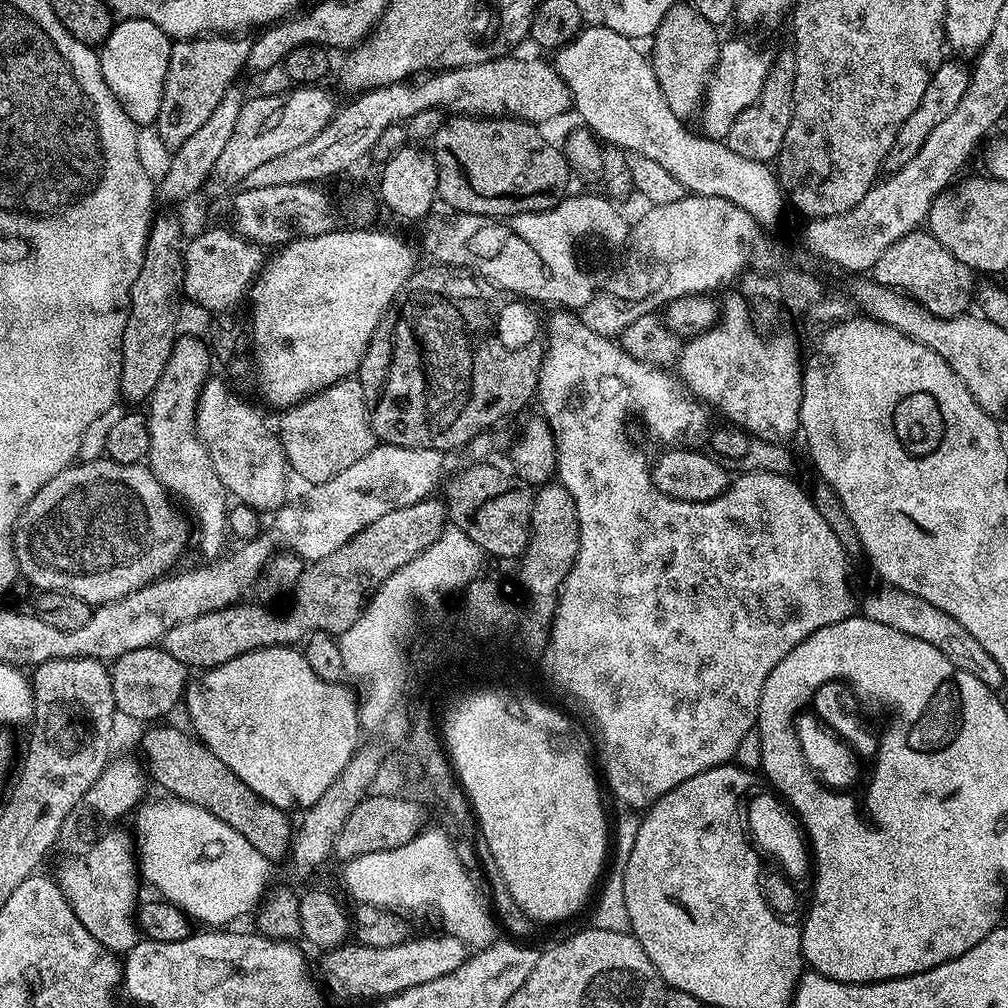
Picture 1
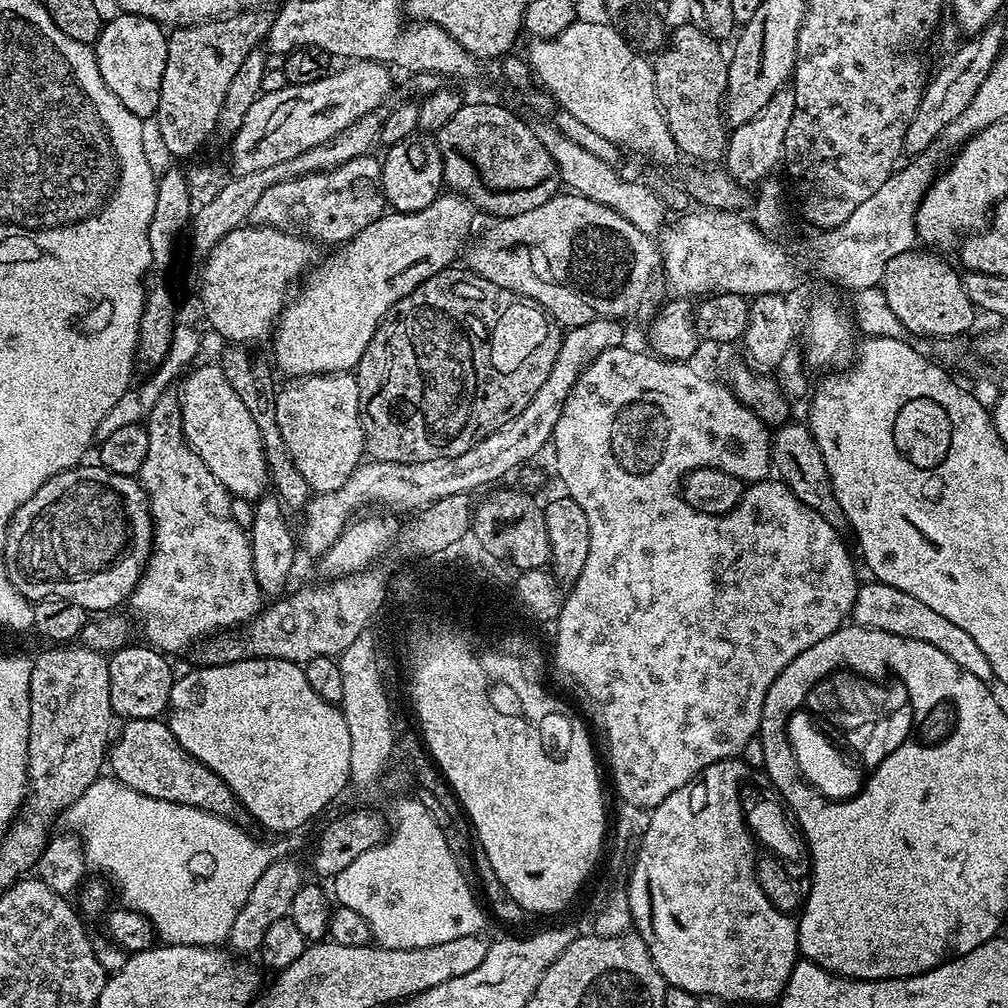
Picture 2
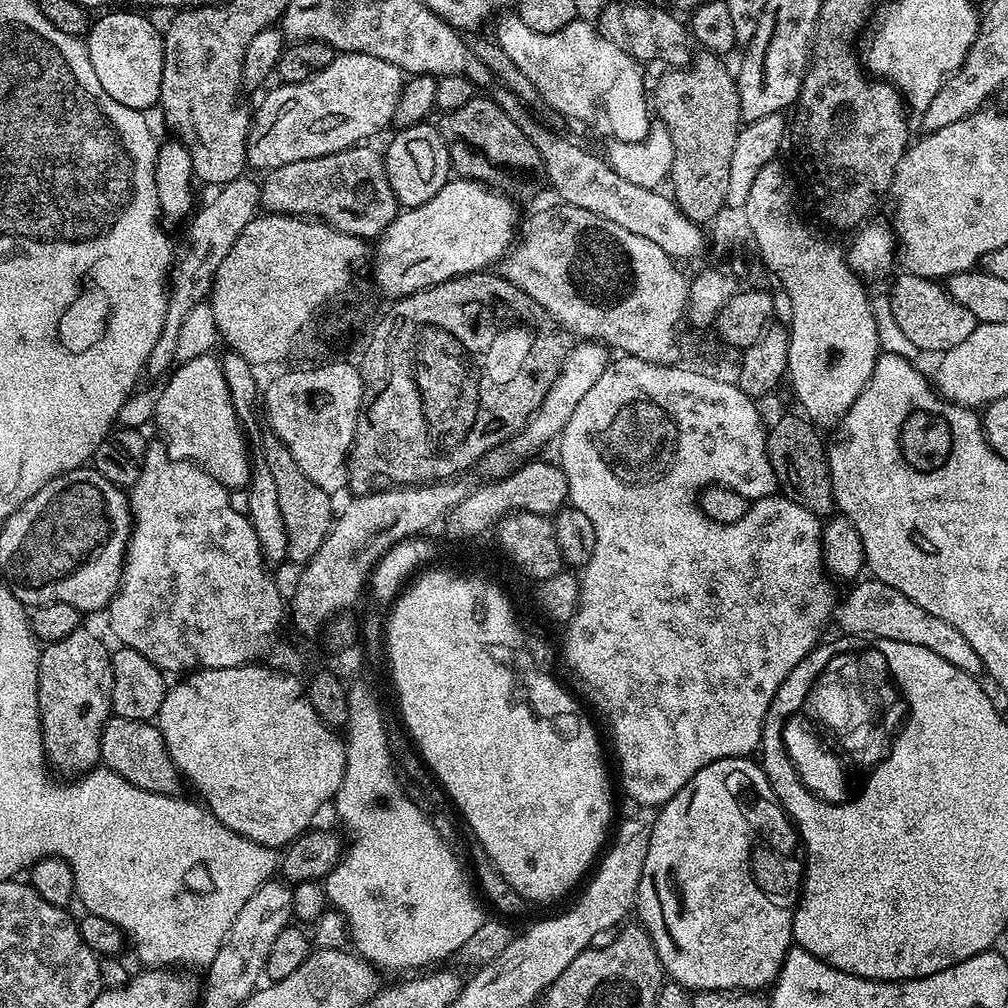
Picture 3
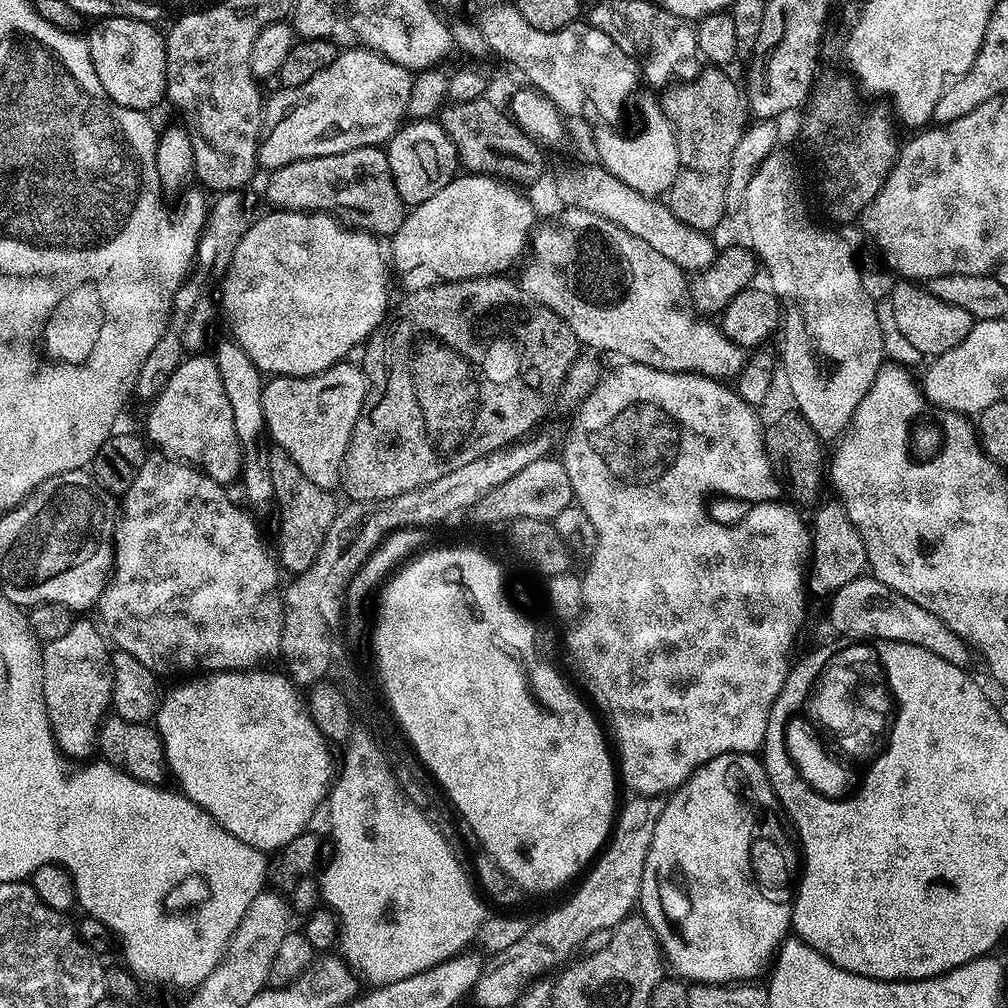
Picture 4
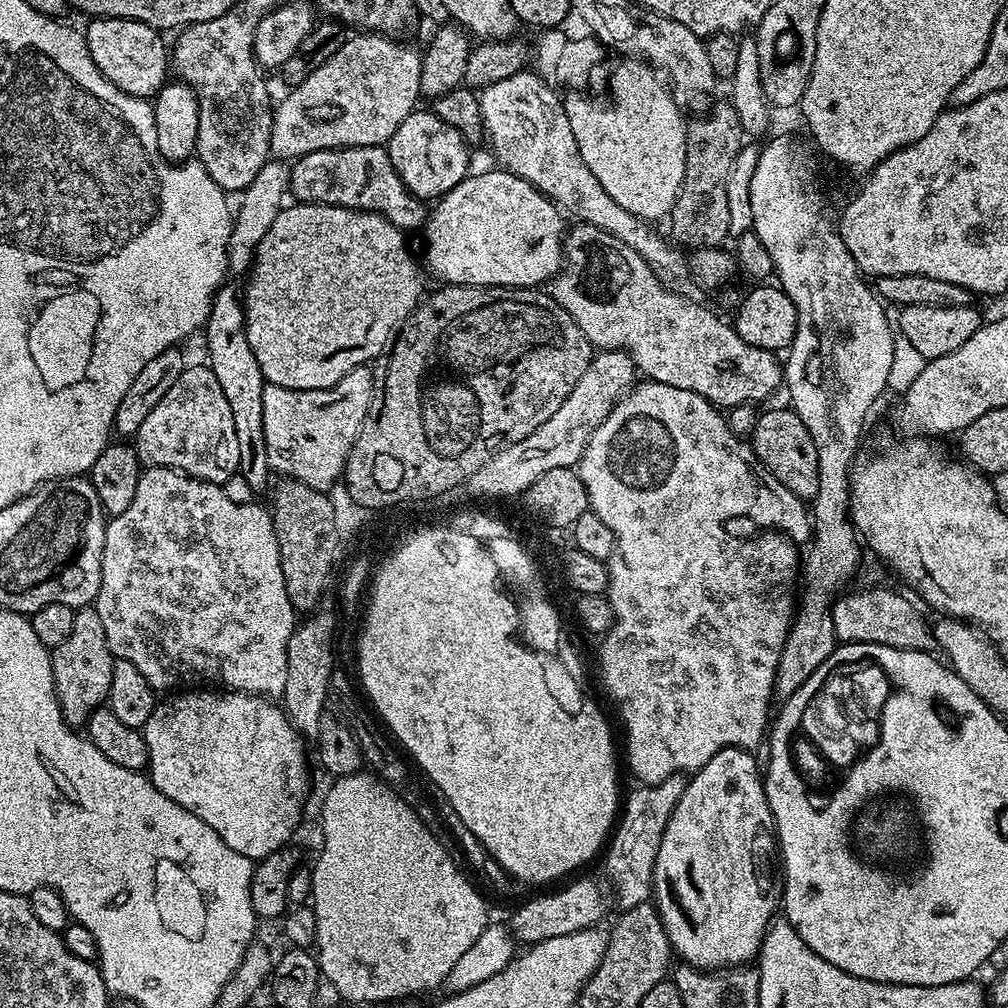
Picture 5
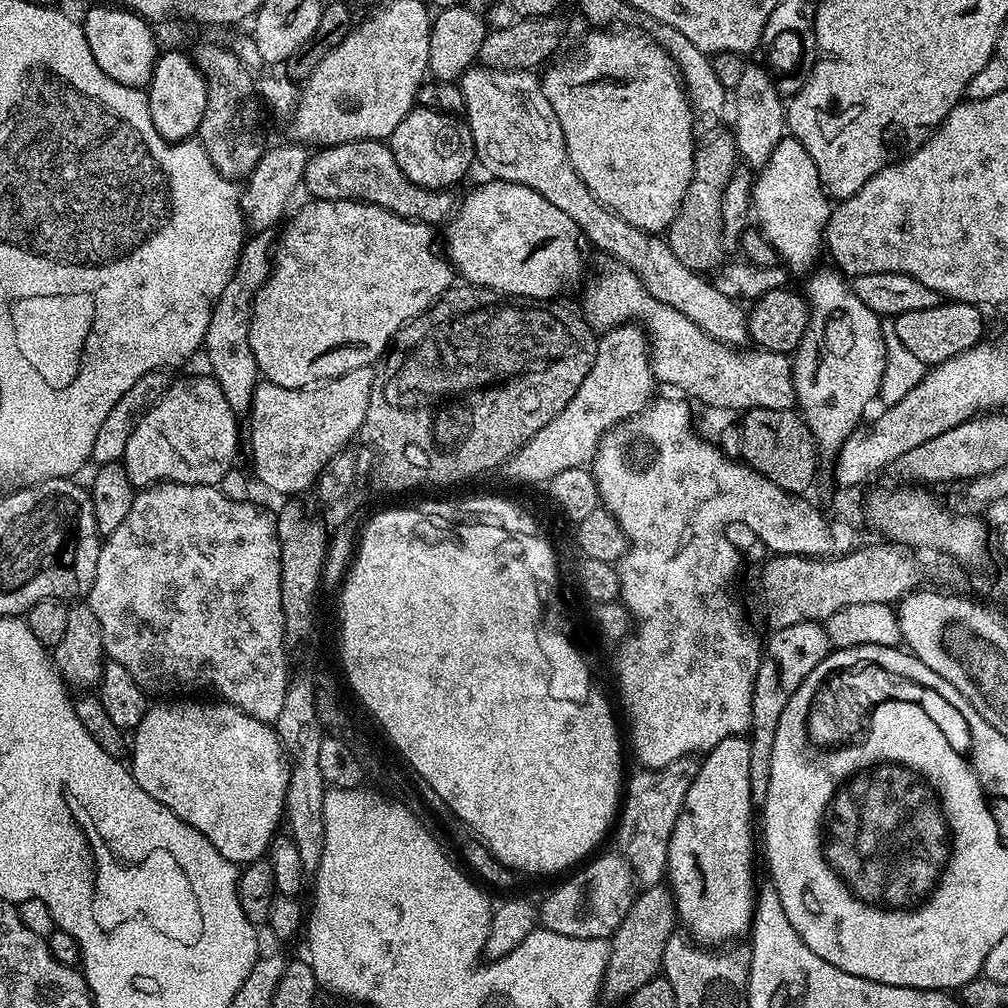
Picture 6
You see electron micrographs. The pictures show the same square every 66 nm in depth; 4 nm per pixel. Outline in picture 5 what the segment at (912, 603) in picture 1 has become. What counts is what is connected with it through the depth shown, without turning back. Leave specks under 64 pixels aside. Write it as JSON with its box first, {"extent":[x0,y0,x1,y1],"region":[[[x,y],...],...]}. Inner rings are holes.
{"extent":[832,588,934,650],"region":[[[864,588],[861,592],[852,592],[849,596],[841,595],[832,605],[832,621],[836,631],[837,641],[845,644],[881,644],[895,648],[915,648],[928,650],[934,644],[934,632],[926,621],[920,617],[920,612],[900,592],[892,588]]]}

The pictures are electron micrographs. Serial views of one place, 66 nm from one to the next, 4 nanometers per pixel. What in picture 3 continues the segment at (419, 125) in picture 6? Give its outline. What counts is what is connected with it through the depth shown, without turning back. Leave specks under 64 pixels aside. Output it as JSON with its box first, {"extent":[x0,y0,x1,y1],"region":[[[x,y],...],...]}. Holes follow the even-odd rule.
{"extent":[382,122,453,209],"region":[[[432,122],[401,128],[395,135],[388,149],[382,152],[386,174],[390,178],[390,190],[394,190],[397,205],[405,209],[417,208],[430,202],[430,198],[434,198],[434,194],[438,194],[438,190],[442,190],[442,186],[446,186],[453,175],[448,144],[439,127]]]}

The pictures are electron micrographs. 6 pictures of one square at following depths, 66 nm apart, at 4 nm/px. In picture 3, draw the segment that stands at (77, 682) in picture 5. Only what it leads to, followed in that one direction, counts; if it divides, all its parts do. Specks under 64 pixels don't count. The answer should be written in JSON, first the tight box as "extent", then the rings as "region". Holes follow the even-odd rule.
{"extent":[38,627,112,774],"region":[[[87,627],[75,628],[66,638],[62,638],[53,644],[43,645],[40,661],[38,662],[38,706],[40,707],[40,725],[42,726],[42,742],[44,743],[44,755],[47,756],[49,765],[60,772],[76,772],[72,774],[83,774],[91,772],[93,768],[101,763],[100,759],[100,739],[104,724],[110,718],[112,712],[112,657],[110,648],[107,648],[98,637],[92,632],[87,632]]]}

